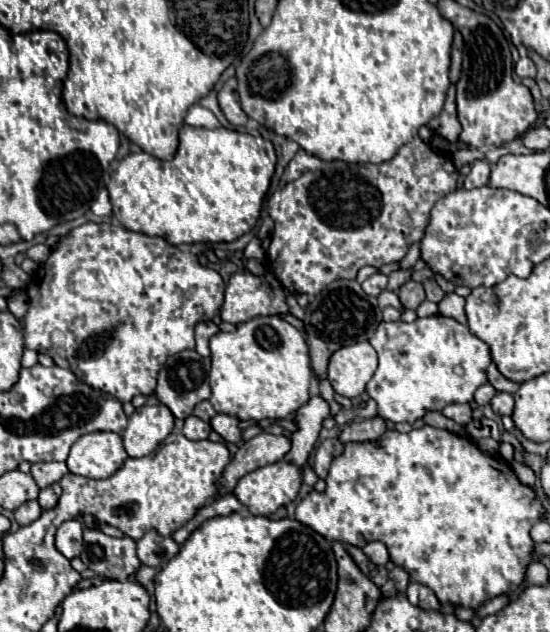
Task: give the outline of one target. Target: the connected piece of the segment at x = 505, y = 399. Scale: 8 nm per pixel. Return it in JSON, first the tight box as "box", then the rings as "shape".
{"box":[491,392,515,416],"shape":[[[499,392],[493,400],[491,400],[491,408],[493,408],[493,412],[497,412],[497,414],[505,414],[505,416],[511,416],[513,414],[513,408],[515,408],[515,400],[513,400],[513,396],[511,394],[507,394],[507,392]]]}

